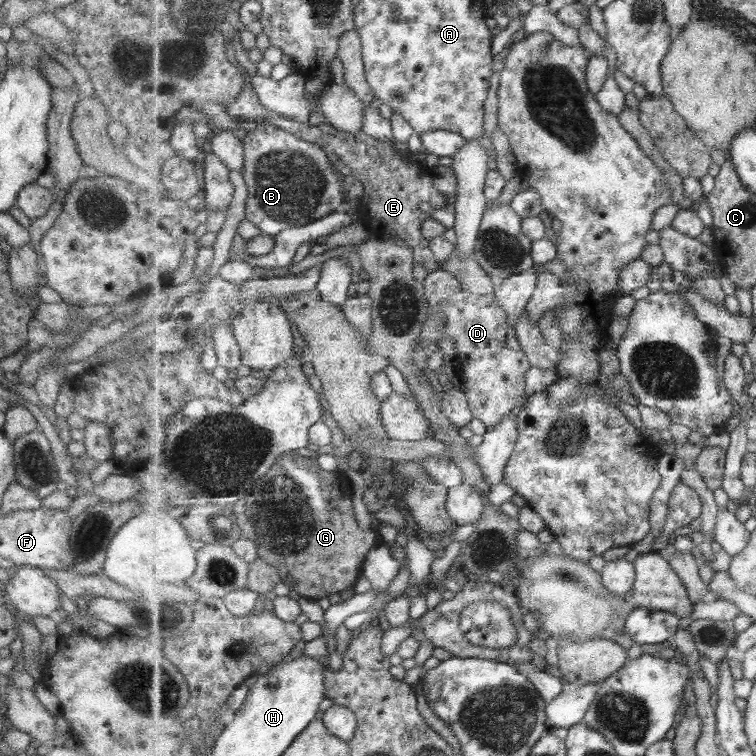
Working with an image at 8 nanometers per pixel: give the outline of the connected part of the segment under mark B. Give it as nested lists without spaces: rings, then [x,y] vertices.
[[[263,122],[243,138],[244,179],[246,180],[249,198],[247,198],[246,219],[253,222],[263,235],[277,237],[289,228],[305,227],[315,221],[322,220],[329,214],[343,213],[343,194],[346,185],[341,185],[339,176],[335,173],[335,166],[331,167],[328,154],[318,145],[305,141],[294,133],[287,132],[271,122]]]

